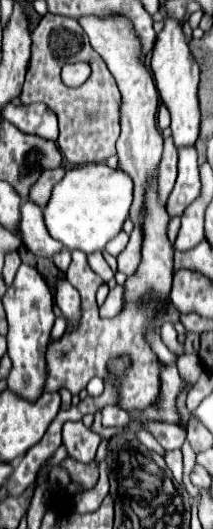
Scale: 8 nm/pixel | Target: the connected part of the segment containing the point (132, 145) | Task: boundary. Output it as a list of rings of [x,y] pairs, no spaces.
[[[79,17],[77,21],[83,27],[83,31],[89,35],[91,47],[107,63],[121,91],[121,109],[119,109],[121,135],[117,139],[117,157],[119,157],[121,171],[133,179],[133,205],[129,211],[129,219],[133,221],[133,233],[127,247],[117,255],[117,263],[121,273],[133,275],[137,271],[137,265],[141,263],[141,241],[143,241],[141,219],[143,219],[145,195],[147,195],[149,181],[155,177],[159,169],[161,151],[163,151],[161,131],[155,121],[157,107],[159,107],[159,93],[155,89],[155,81],[151,77],[147,63],[141,59],[141,41],[135,35],[133,25],[129,25],[127,17]]]

